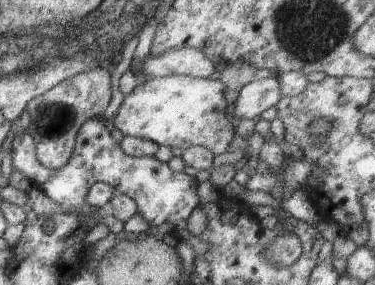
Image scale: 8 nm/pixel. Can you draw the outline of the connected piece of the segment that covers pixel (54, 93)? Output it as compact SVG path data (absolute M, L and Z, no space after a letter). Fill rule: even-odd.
M106 66L75 73L43 94L33 97L27 106L30 115L29 132L34 142L37 160L49 169L57 169L69 160L75 137L81 124L89 118L100 117L111 98L111 76Z

